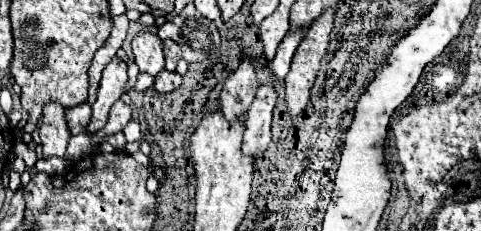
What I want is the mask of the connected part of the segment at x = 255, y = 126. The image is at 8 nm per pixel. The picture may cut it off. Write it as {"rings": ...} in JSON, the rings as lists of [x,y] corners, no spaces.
{"rings":[[[271,83],[257,89],[253,105],[249,107],[243,137],[243,155],[261,157],[271,143],[271,113],[277,101],[277,93]]]}

